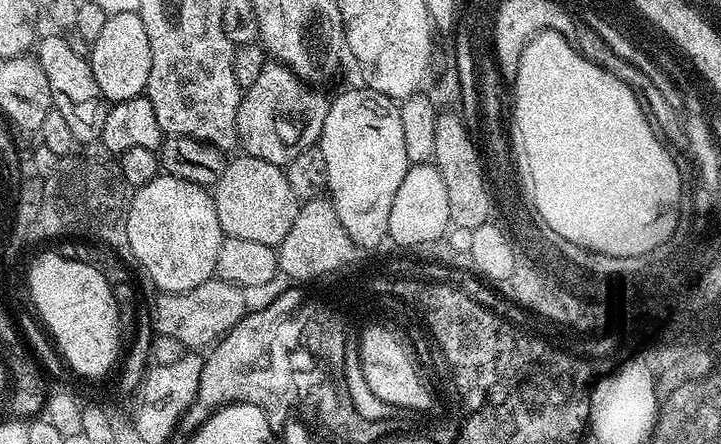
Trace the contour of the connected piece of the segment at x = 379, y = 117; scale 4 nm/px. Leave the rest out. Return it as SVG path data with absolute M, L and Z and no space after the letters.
M359 87L342 93L337 100L329 103L324 129L318 141L318 147L326 158L332 205L336 207L338 218L342 226L346 226L346 234L350 234L357 249L364 244L377 244L381 235L388 233L390 206L394 206L394 194L398 194L398 186L402 186L402 178L406 178L410 167L406 158L406 134L402 134L399 103L370 87Z

